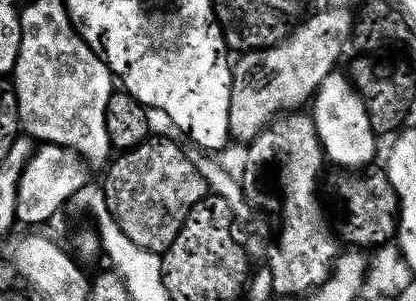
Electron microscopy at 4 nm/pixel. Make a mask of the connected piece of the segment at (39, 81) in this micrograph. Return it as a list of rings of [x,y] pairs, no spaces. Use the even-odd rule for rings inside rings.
[[[54,22],[54,30],[46,36],[34,36],[34,28],[20,28],[16,64],[24,64],[28,76],[26,104],[20,105],[20,116],[23,119],[27,114],[34,114],[46,118],[52,124],[44,126],[44,142],[71,148],[72,140],[78,136],[78,152],[89,163],[103,163],[109,157],[108,150],[110,151],[106,132],[106,108],[114,93],[114,75],[107,62],[101,55],[94,53],[88,39],[78,33],[75,26],[60,28],[62,24],[72,22]],[[66,50],[72,50],[72,54],[66,54]],[[78,60],[82,60],[82,64],[78,64]]]

